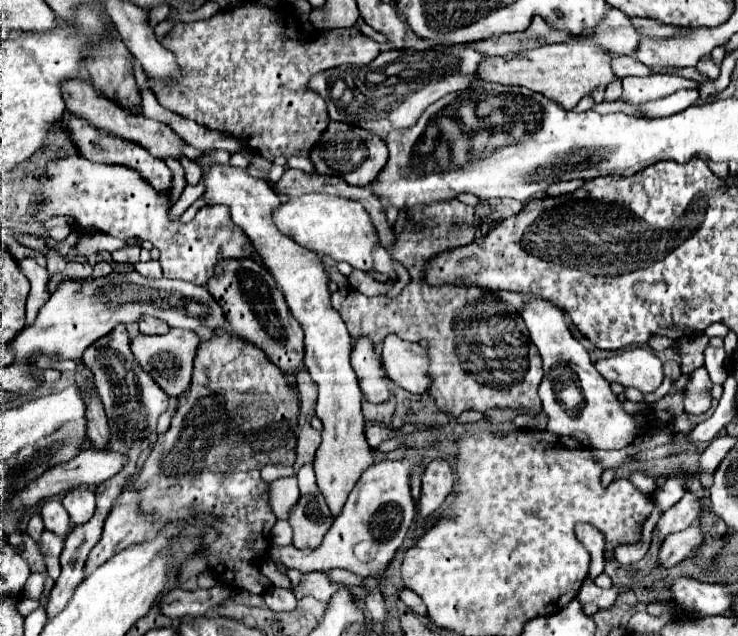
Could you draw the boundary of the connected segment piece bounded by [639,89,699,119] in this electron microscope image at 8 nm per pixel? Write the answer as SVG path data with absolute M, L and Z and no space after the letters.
M681 89L669 97L657 99L657 101L647 101L639 107L639 111L643 113L645 119L655 119L655 117L667 117L673 113L679 113L681 109L687 109L689 105L693 105L699 97L697 89Z

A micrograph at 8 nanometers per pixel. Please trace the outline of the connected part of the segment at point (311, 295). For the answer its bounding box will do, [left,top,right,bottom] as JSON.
[203,163,373,515]

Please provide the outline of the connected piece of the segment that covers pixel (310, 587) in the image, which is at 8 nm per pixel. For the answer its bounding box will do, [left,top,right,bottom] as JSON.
[295,573,337,603]

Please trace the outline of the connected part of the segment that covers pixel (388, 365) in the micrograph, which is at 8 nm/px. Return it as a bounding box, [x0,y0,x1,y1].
[381,335,429,393]

